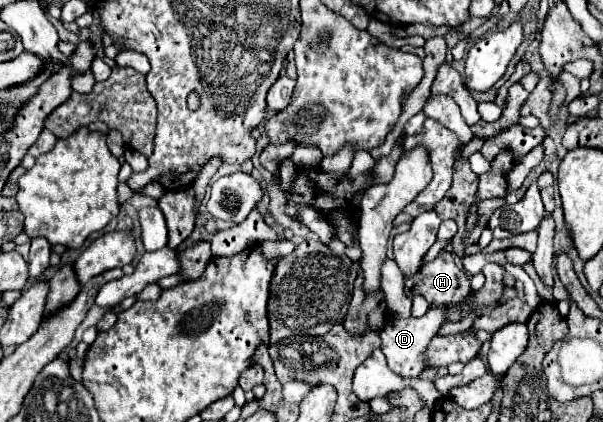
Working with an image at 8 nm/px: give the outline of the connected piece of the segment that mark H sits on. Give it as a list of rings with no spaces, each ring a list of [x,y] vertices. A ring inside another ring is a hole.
[[[441,251],[435,261],[423,265],[411,279],[405,281],[407,297],[421,293],[429,303],[445,305],[467,297],[471,291],[467,275],[459,269],[451,253]]]

